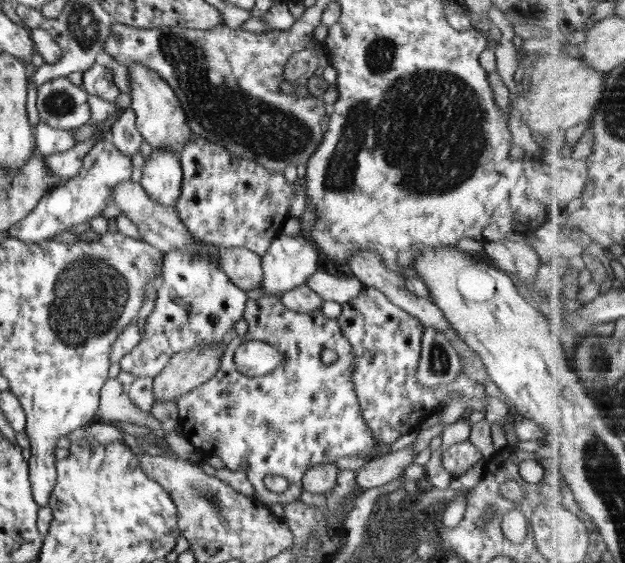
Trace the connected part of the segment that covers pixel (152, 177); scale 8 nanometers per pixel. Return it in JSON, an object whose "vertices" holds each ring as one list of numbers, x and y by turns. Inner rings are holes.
{"vertices":[[164,147,153,149,145,162,139,182,142,189,158,204,174,208,181,194,183,178,179,156]]}

